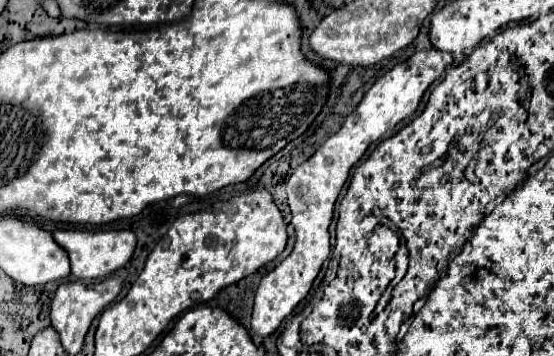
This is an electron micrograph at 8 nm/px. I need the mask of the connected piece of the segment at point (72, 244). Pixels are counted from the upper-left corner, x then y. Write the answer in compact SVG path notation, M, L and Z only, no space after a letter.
M55 230L53 240L67 252L71 262L71 276L79 280L101 280L123 268L137 244L131 230Z

